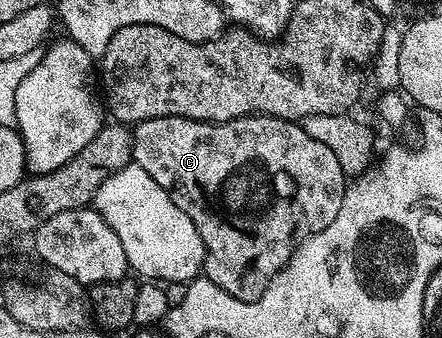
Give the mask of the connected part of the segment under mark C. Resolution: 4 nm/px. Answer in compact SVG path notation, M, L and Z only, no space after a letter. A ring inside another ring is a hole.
M171 115L154 117L131 128L132 162L137 163L194 221L198 237L204 246L203 278L235 299L256 299L270 285L270 281L290 261L301 241L314 233L322 233L338 209L346 176L333 150L314 140L299 122L279 119L273 115L243 115L225 123L203 123Z

